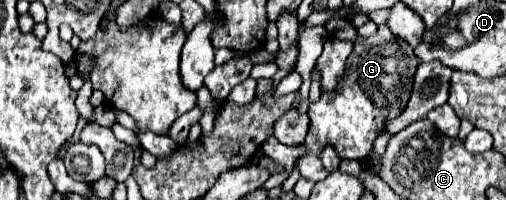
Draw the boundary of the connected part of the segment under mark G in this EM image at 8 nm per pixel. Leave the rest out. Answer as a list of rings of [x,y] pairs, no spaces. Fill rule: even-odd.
[[[379,25],[379,31],[373,37],[355,41],[353,53],[347,59],[345,77],[339,81],[337,89],[333,93],[323,93],[317,103],[309,105],[311,125],[309,125],[309,133],[305,137],[305,143],[289,147],[289,145],[281,145],[274,136],[271,136],[261,145],[261,149],[275,165],[285,167],[287,171],[293,169],[293,163],[299,157],[303,157],[303,155],[319,155],[321,149],[325,149],[327,145],[331,145],[341,159],[365,159],[367,153],[373,147],[373,141],[383,131],[385,121],[391,121],[391,119],[399,117],[399,113],[403,113],[403,105],[407,105],[409,95],[411,95],[413,75],[415,75],[417,65],[419,65],[419,61],[415,59],[413,49],[403,39],[395,37],[391,33],[391,29],[387,29],[387,25]]]

